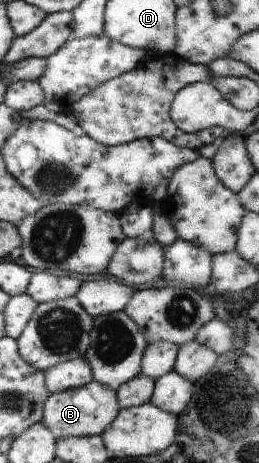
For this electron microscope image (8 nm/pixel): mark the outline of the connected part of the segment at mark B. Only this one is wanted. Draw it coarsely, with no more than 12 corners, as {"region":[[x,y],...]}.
{"region":[[97,379],[52,394],[45,424],[58,441],[104,436],[122,409]]}

